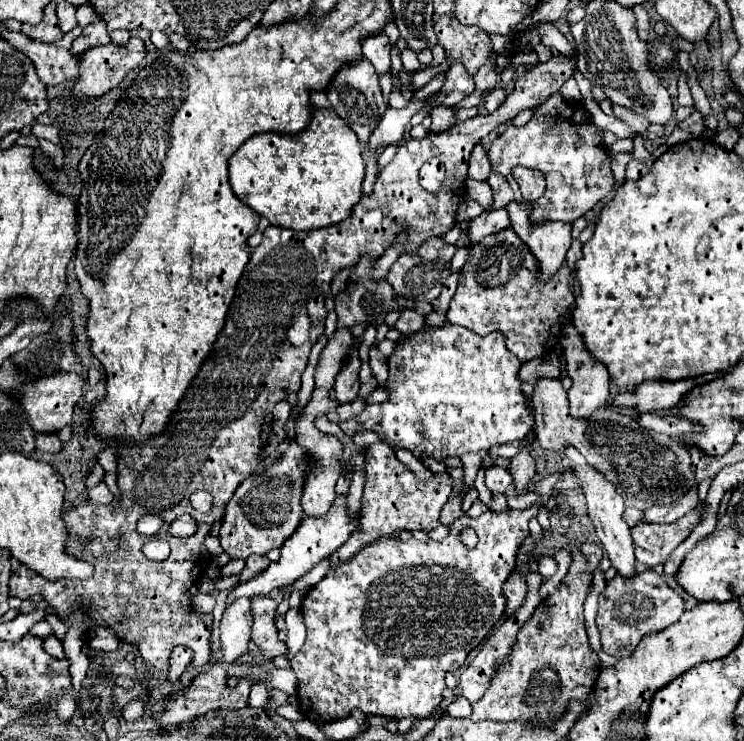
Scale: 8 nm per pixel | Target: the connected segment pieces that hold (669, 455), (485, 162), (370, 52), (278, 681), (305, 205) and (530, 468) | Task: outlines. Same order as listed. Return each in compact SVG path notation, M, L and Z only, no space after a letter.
M539 379L533 389L535 405L535 437L543 449L561 453L561 447L575 447L587 463L605 475L625 499L627 507L647 509L677 501L681 495L697 487L691 469L691 457L675 437L639 427L629 415L613 409L601 409L591 419L575 419L569 415L569 401L559 379Z
M477 145L471 153L471 161L469 161L469 177L471 179L477 179L477 181L487 181L491 173L491 163L489 163L489 157L487 157L487 151Z
M377 35L377 37L367 37L363 39L363 57L369 59L369 63L375 67L377 75L383 75L383 73L389 73L389 51L391 51L391 45L389 45L389 39L387 35Z
M273 669L271 681L277 689L283 689L285 693L297 693L297 677L291 669Z
M315 109L309 127L301 133L254 135L229 159L233 193L271 225L293 231L321 229L347 219L361 199L363 177L359 139L331 109Z
M519 449L519 453L509 463L509 473L513 475L517 491L525 491L531 485L535 475L535 459L531 457L529 449Z

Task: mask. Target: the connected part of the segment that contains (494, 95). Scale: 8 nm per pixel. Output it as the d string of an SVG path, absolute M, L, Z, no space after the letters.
M502 87L493 89L489 92L486 98L485 108L488 110L489 113L494 112L503 104L506 97L507 92Z

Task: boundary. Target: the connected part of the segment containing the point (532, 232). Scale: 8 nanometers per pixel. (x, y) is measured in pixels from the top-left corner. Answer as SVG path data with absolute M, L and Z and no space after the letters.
M513 201L509 205L511 229L523 239L529 251L533 251L533 257L541 263L541 271L545 271L545 275L553 275L553 271L559 271L563 265L571 245L571 225L547 221L539 227L531 227L529 211L529 205L519 205Z

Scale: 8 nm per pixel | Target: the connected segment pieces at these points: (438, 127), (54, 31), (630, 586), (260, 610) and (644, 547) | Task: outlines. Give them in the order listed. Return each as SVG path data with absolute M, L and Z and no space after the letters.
M435 107L431 111L431 131L443 131L447 129L449 125L453 125L457 119L455 119L455 111L453 107Z
M49 3L43 11L43 21L39 25L23 25L21 29L27 37L35 39L35 41L43 41L43 43L55 43L63 37L59 23L57 23L57 15L55 15L55 3Z
M641 571L633 579L625 579L617 575L613 581L607 581L603 593L599 593L599 611L597 611L597 627L601 633L603 651L613 655L615 659L629 657L641 637L649 633L659 633L661 629L673 625L685 611L685 601L673 589L665 585L665 581L655 571Z
M253 597L253 631L251 641L261 649L263 661L273 661L287 655L287 645L277 637L275 629L277 601L271 597Z
M705 505L695 507L671 525L665 525L665 523L635 525L631 533L633 533L637 561L647 567L665 563L667 557L673 553L673 549L681 541L685 541L687 535L693 531L693 527L701 521L703 511L705 511Z

